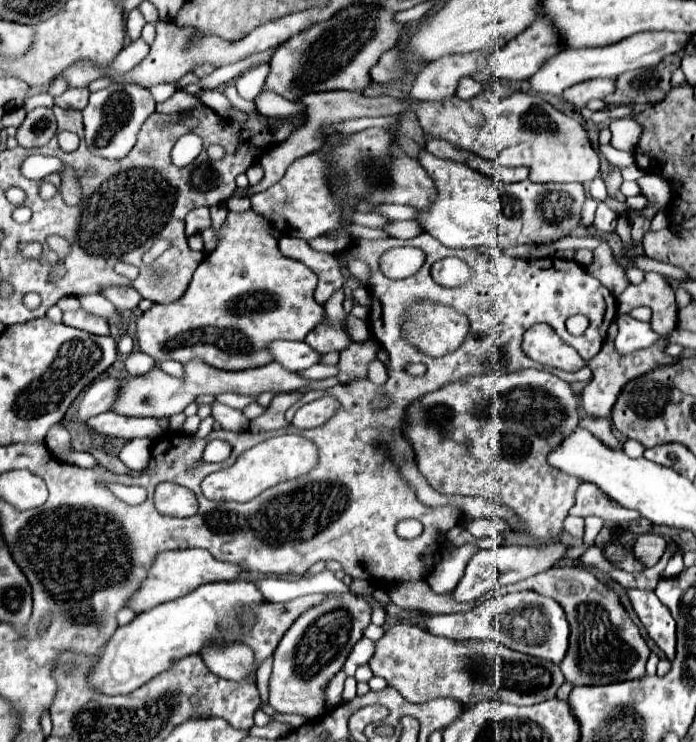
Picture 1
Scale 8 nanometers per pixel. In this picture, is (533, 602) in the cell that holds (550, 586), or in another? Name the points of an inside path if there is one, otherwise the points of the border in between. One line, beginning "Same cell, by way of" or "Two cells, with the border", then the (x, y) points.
Two cells, with the border (487, 600), (505, 595), (507, 592), (532, 590), (561, 603), (570, 626), (570, 636), (566, 656), (559, 664)

